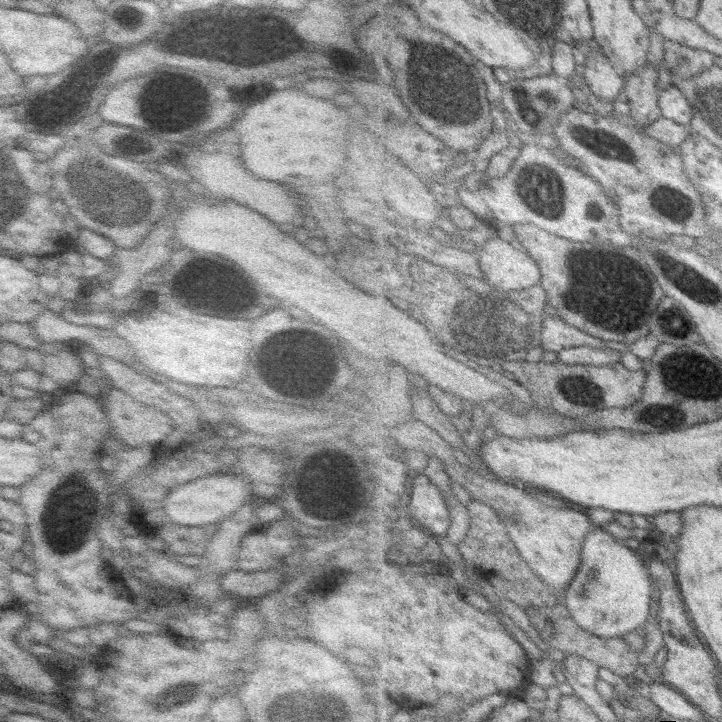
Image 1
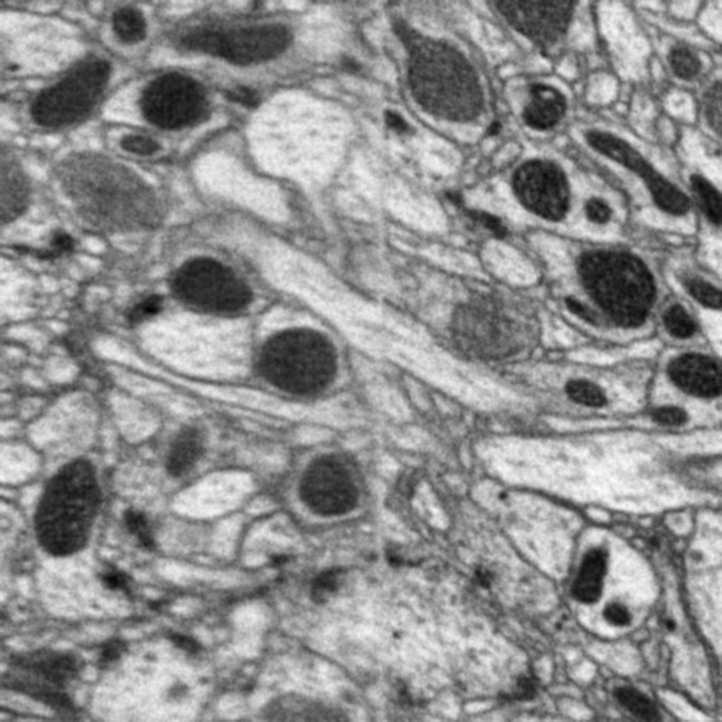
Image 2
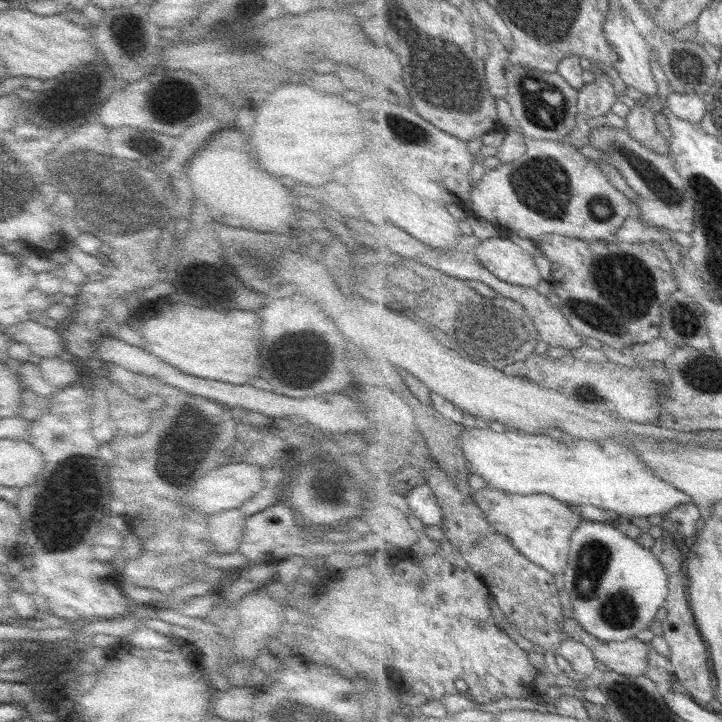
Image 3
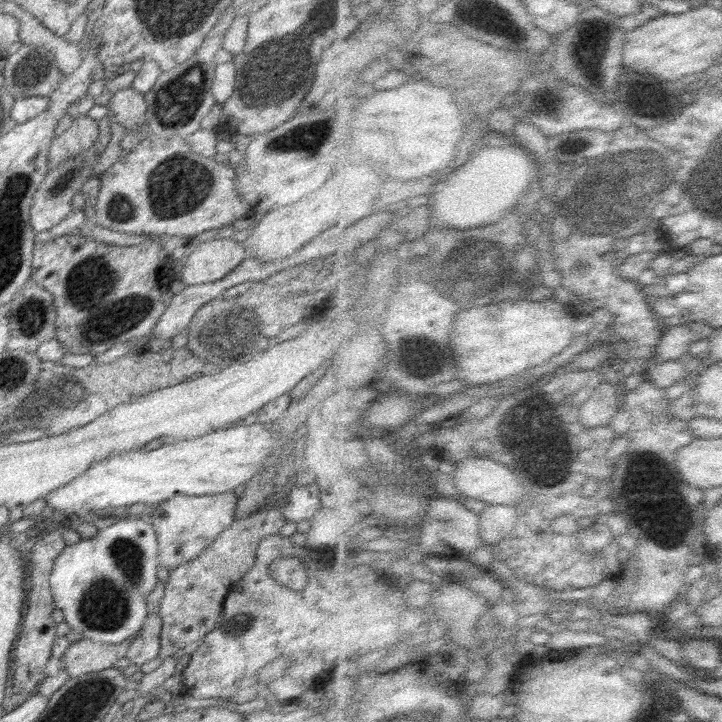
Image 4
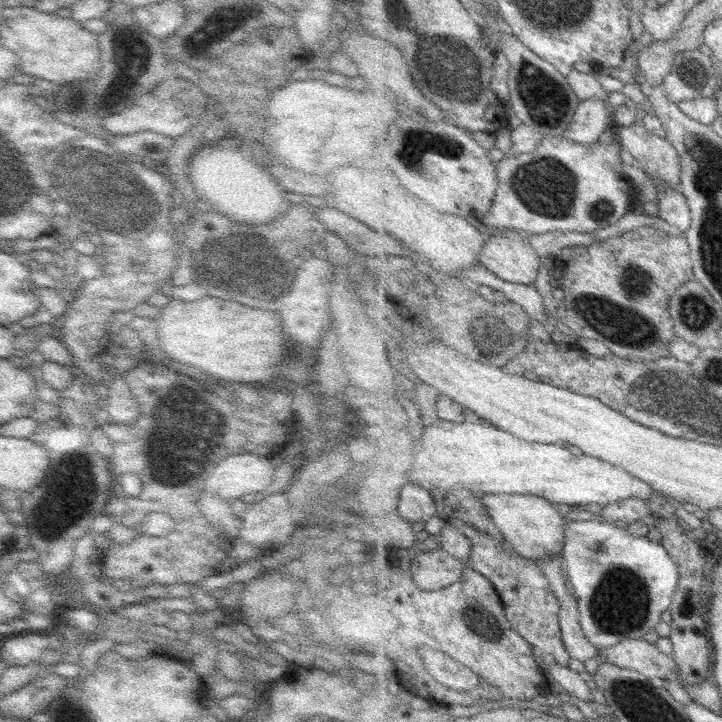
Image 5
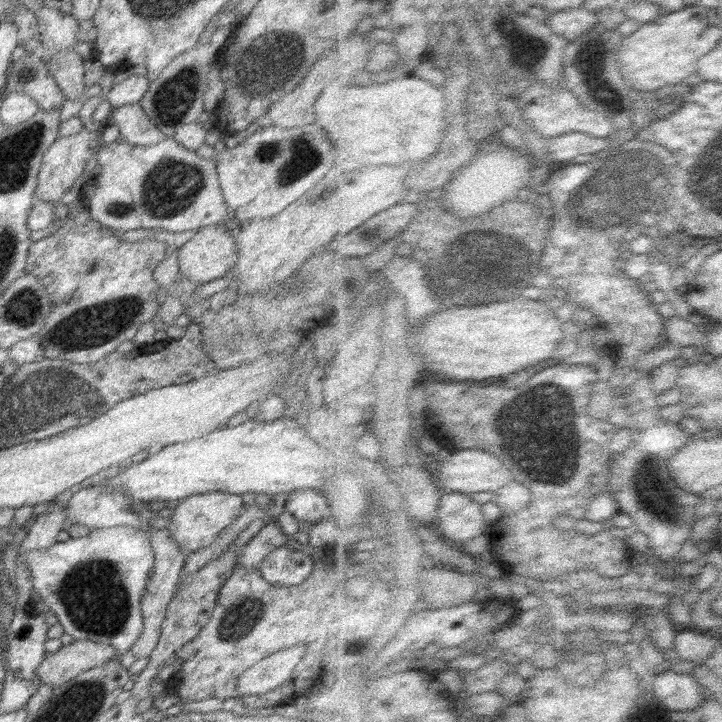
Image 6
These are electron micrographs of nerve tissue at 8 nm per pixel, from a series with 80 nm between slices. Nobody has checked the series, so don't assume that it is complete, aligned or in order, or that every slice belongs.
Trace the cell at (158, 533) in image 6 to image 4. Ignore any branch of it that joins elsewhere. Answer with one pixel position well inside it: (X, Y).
(144, 647)

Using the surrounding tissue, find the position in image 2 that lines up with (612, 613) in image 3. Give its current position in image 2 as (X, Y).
(612, 613)

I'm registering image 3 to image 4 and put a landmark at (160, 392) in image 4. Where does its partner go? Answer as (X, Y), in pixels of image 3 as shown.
(561, 392)

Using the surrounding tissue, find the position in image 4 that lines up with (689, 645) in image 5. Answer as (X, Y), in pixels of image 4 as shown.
(32, 645)

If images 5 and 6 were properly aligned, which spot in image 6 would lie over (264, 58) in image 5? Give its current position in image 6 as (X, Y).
(457, 58)

